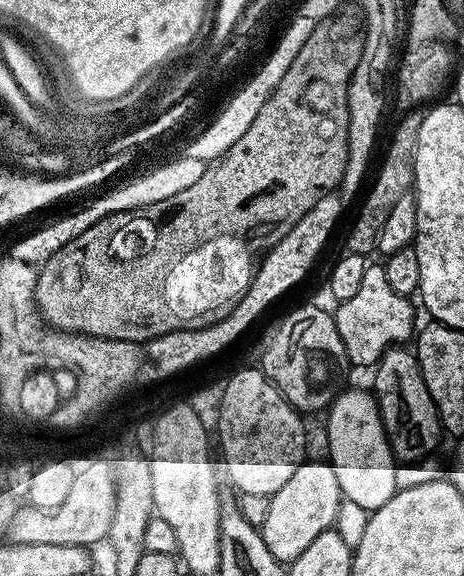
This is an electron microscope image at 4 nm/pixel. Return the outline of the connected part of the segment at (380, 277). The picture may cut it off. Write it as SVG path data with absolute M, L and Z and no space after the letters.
M370 263L363 274L359 291L336 305L335 319L344 359L346 356L351 363L369 370L381 361L383 354L389 349L404 345L405 339L409 335L410 339L415 332L413 302L408 296L395 294L395 290L387 282L384 263Z

